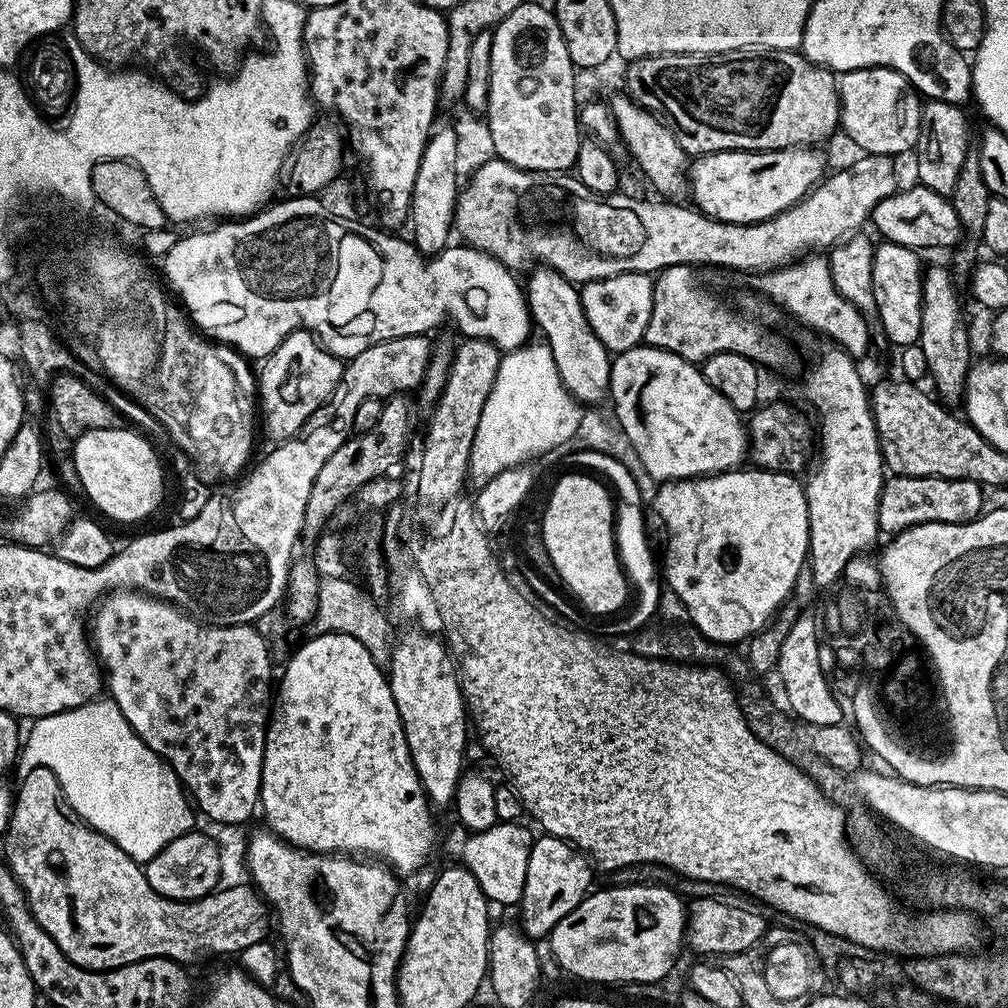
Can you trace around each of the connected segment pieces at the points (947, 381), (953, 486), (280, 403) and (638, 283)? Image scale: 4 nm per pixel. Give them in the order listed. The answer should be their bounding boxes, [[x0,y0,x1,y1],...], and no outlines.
[[918,267,974,406],[880,475,985,534],[258,330,344,442],[580,272,654,353]]

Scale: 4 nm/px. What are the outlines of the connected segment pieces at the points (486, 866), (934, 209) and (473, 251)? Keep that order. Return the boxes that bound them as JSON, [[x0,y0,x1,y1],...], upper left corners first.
[[459,822,533,905],[870,187,965,250],[352,230,534,354]]

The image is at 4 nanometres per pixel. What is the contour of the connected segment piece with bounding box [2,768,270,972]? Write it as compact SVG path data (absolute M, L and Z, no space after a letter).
M30 768L23 775L24 777L20 780L20 789L17 787L14 792L14 807L12 816L8 820L8 830L2 836L5 856L3 856L3 859L6 861L9 870L14 874L14 878L20 883L20 888L24 891L24 897L28 899L28 908L34 914L38 926L42 926L42 930L46 930L46 934L50 934L50 938L54 938L58 950L62 950L62 954L66 954L66 958L70 958L70 962L88 968L91 972L108 972L111 968L121 968L127 964L142 962L146 958L158 958L159 956L174 960L178 964L192 966L195 960L200 960L203 956L228 956L231 952L242 954L250 946L263 944L269 939L268 920L270 924L270 909L264 897L251 883L232 884L229 888L220 886L217 887L215 892L208 892L196 900L171 900L166 898L162 894L158 894L158 890L154 890L154 886L150 886L150 882L146 882L146 874L137 861L131 860L113 840L106 838L101 832L91 828L85 820L80 819L79 814L68 804L68 799L64 796L64 791L61 790L55 774L45 768Z

